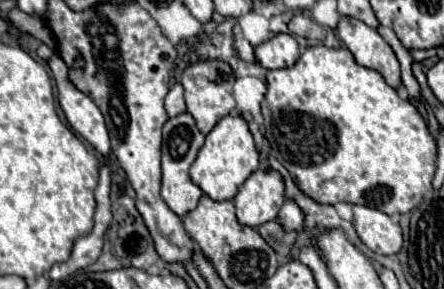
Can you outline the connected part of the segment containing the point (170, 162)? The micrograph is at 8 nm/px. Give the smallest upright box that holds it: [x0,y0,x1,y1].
[162,112,204,218]

